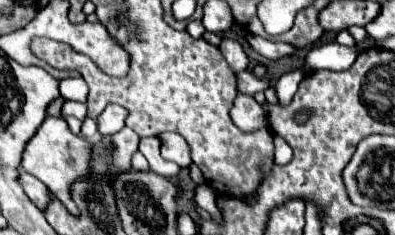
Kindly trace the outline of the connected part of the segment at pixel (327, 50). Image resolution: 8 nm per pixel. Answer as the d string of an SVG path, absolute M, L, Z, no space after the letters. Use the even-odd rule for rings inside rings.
M330 42L330 44L322 44L322 46L314 46L308 56L306 56L306 66L310 70L318 70L318 68L328 68L328 70L348 70L354 64L354 58L358 56L358 48L346 48L340 46L338 42Z

